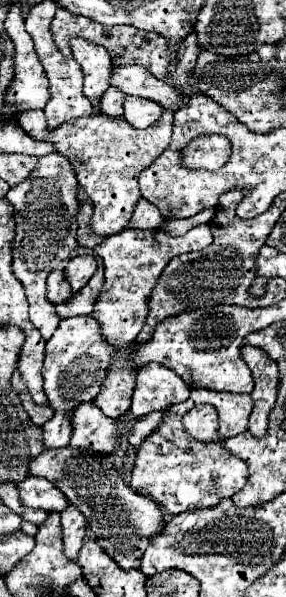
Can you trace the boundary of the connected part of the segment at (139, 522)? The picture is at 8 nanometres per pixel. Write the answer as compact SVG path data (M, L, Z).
M71 446L61 450L43 450L29 464L29 474L43 476L53 482L65 494L69 504L85 514L87 526L97 536L97 542L123 570L139 570L153 530L165 528L161 508L151 498L131 490L119 476L111 458L105 454L93 454L93 450L73 450Z

